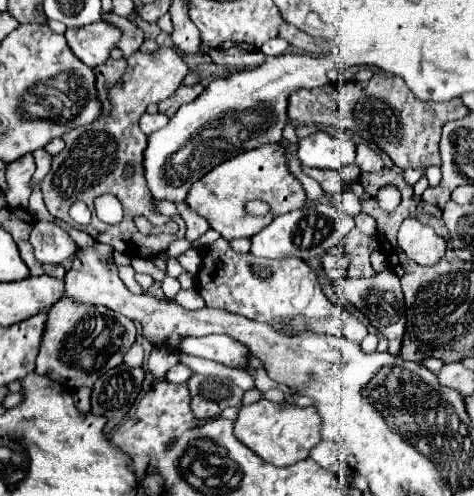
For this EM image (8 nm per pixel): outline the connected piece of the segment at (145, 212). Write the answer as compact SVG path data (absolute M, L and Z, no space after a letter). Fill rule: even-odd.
M162 46L160 52L154 56L142 54L138 50L132 56L128 56L126 60L128 60L128 70L108 92L112 110L110 112L102 110L96 122L62 134L62 140L66 142L66 146L60 154L52 156L52 168L42 178L38 188L42 190L44 204L52 216L64 220L72 228L78 228L78 230L90 234L94 240L98 240L102 244L110 244L116 252L122 252L130 258L154 258L162 252L166 252L172 240L184 238L186 228L184 228L184 220L180 216L168 218L162 214L154 214L154 210L150 210L150 190L146 190L146 180L142 178L142 150L146 148L146 134L142 134L142 130L138 126L138 118L146 112L148 104L158 104L160 100L166 100L170 94L174 94L174 90L180 86L180 82L184 80L186 72L188 72L188 64L178 54L178 50L172 50L172 46L170 48ZM126 166L132 166L132 174L128 178L124 176ZM108 192L114 194L124 208L124 220L118 226L104 224L94 214L94 204L92 204L94 198L100 194L108 194ZM76 200L86 202L88 208L92 210L90 226L78 226L68 216L68 210ZM134 216L144 216L146 220L150 220L156 226L174 220L180 226L180 230L178 230L178 234L144 236L138 232L138 228L134 224Z

